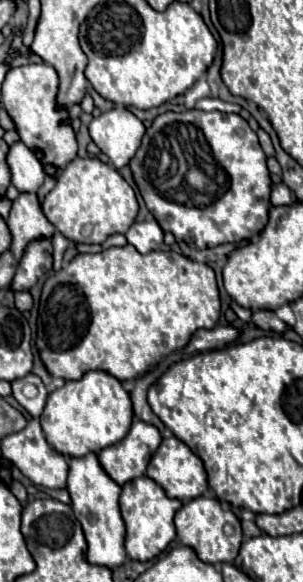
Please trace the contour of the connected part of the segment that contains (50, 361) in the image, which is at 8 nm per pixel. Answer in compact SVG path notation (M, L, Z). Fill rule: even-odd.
M126 244L122 248L108 248L102 250L98 254L78 254L66 268L62 268L60 272L52 274L42 288L42 296L40 296L40 310L38 310L38 336L36 336L36 348L40 352L40 358L46 366L46 370L50 372L50 376L54 378L62 378L62 380L78 380L84 372L90 370L102 370L114 378L118 378L120 382L124 380L134 380L138 378L138 374L142 374L144 370L148 370L152 364L156 364L160 358L168 356L174 350L182 350L186 348L190 336L200 330L200 328L214 328L218 324L220 318L220 298L218 298L218 286L216 286L216 274L210 266L194 262L182 254L176 252L164 252L164 250L154 250L148 254L140 254L132 244Z

